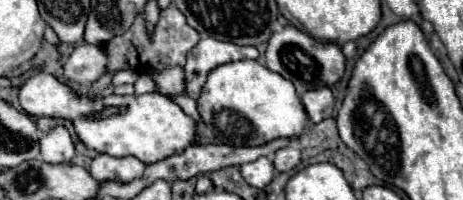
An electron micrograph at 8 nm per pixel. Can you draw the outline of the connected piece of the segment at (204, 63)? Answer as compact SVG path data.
M202 38L188 54L184 70L186 70L186 94L194 100L200 98L202 86L208 74L222 64L258 58L258 50L254 46L238 46L232 42L220 42L214 38Z

